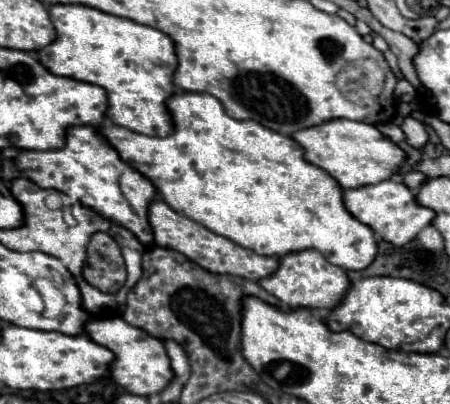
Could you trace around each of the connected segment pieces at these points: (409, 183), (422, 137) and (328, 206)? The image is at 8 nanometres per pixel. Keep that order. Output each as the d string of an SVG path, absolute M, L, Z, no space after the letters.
M416 171L404 175L404 185L406 185L412 193L416 193L424 181L426 181L426 177L424 177L422 173L416 173Z
M406 117L404 123L402 123L402 131L406 135L406 143L414 149L422 149L426 143L428 143L428 133L426 133L426 127L412 119L412 117Z
M178 91L166 101L166 107L174 125L174 131L168 137L146 137L116 125L98 127L98 131L106 143L118 151L124 163L142 173L156 187L158 197L174 211L258 255L282 257L302 249L316 249L332 265L352 271L362 271L374 261L374 231L346 211L340 185L324 169L306 163L302 149L294 139L266 129L252 119L238 121L228 117L220 101L212 95Z

